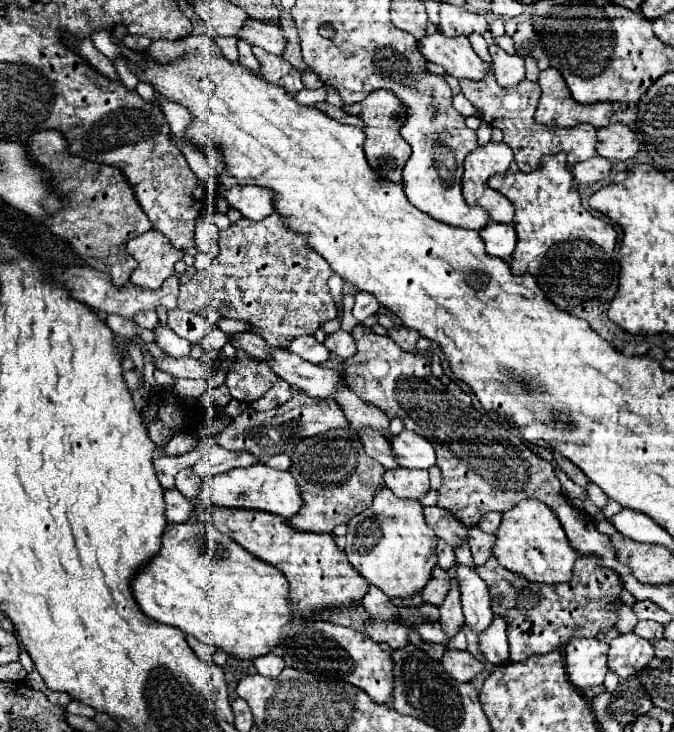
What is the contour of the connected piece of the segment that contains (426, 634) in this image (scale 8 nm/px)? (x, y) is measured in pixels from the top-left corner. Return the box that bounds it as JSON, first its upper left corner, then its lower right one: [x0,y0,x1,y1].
[416,621,450,645]

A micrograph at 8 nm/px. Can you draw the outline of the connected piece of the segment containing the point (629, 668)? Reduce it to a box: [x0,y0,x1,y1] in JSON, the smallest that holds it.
[608,631,654,681]

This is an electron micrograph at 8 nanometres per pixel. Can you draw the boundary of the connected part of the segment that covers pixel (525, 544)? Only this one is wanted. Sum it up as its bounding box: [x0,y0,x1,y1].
[494,499,578,583]

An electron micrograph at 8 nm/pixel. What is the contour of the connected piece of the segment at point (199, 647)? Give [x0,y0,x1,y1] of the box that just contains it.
[186,635,216,661]

